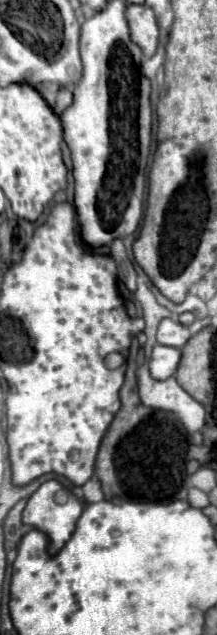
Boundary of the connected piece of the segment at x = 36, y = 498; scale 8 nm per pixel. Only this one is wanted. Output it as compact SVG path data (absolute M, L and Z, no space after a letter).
M45 481L29 497L27 507L23 509L23 523L27 527L33 527L37 531L43 531L47 535L47 541L49 541L47 551L49 551L49 555L55 555L65 545L65 541L71 537L71 533L75 529L75 523L77 523L77 519L81 515L81 511L83 511L83 503L67 487L63 487L57 481Z

